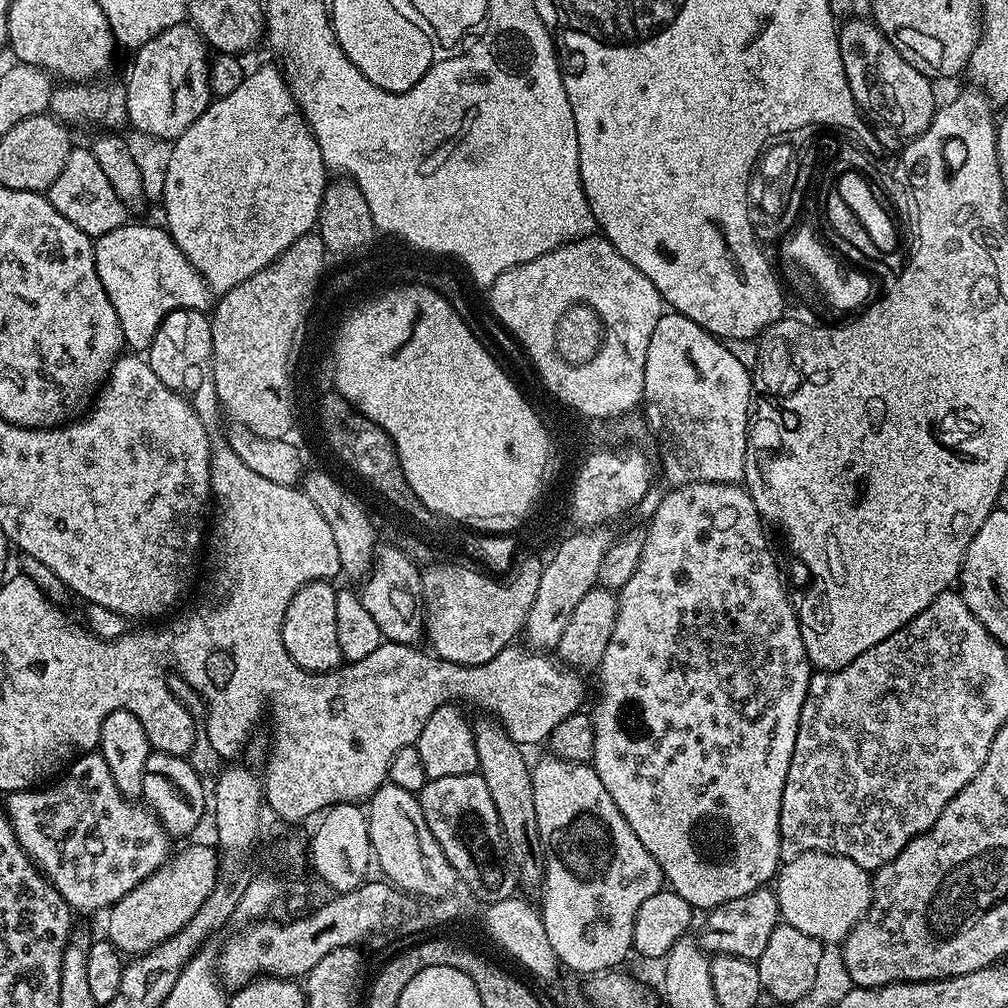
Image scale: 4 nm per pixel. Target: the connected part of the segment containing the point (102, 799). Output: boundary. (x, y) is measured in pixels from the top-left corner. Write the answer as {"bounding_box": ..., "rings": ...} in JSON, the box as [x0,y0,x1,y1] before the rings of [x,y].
{"bounding_box":[6,751,170,913],"rings":[[[99,751],[85,752],[84,755],[77,756],[71,764],[67,765],[63,775],[53,779],[47,786],[29,788],[27,792],[7,793],[6,800],[8,800],[8,805],[6,805],[8,821],[12,823],[12,829],[18,842],[37,868],[47,876],[48,883],[56,887],[58,894],[62,894],[62,898],[68,903],[68,907],[72,909],[73,913],[100,911],[103,913],[112,905],[117,904],[126,894],[130,894],[130,890],[134,890],[146,878],[150,878],[150,874],[154,874],[154,870],[158,870],[170,858],[170,851],[168,852],[170,837],[167,830],[162,827],[159,818],[143,803],[121,794],[118,786],[114,784],[114,774],[110,774],[110,766],[106,766],[106,758],[100,755]]]}

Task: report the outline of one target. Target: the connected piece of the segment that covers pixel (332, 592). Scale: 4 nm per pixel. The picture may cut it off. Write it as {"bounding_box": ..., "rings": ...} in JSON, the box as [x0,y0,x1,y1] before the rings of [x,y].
{"bounding_box":[282,580,342,672],"rings":[[[326,580],[301,583],[288,604],[283,605],[282,642],[286,646],[286,654],[290,654],[290,658],[294,658],[294,662],[298,662],[298,666],[307,672],[331,672],[342,663],[338,646],[338,618],[334,607],[337,589],[332,586]]]}

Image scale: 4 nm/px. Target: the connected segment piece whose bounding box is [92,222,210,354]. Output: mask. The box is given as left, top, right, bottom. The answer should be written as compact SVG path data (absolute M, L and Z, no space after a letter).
M125 222L118 230L110 230L110 234L95 237L92 249L98 278L102 278L102 286L114 306L114 314L118 314L118 322L122 322L125 345L133 353L144 354L151 346L160 323L176 308L194 308L207 313L210 308L210 289L208 283L198 274L198 270L194 270L186 254L182 254L180 247L173 242L167 230L163 227L155 228L152 224L132 223Z

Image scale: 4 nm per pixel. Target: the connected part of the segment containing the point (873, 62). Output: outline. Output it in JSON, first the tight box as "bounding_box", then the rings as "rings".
{"bounding_box":[839,18,938,138],"rings":[[[848,18],[839,25],[842,66],[846,70],[846,82],[850,82],[850,94],[854,94],[861,113],[873,116],[892,128],[897,128],[904,138],[922,134],[934,118],[938,107],[933,81],[923,76],[883,36],[871,19]]]}

